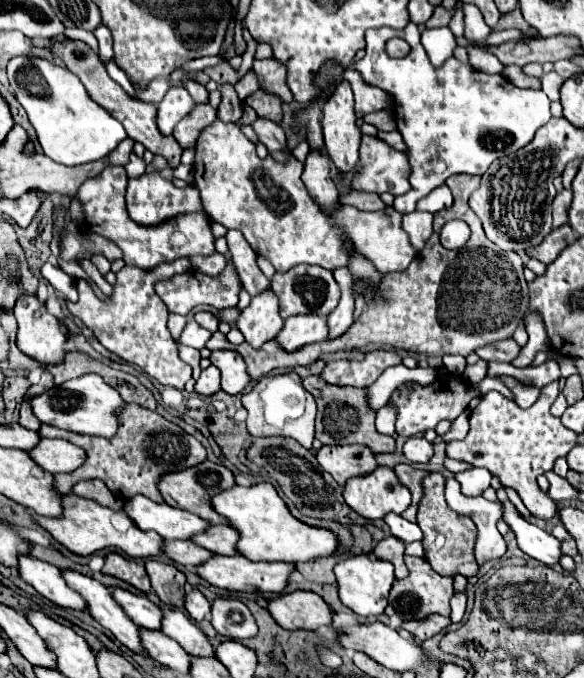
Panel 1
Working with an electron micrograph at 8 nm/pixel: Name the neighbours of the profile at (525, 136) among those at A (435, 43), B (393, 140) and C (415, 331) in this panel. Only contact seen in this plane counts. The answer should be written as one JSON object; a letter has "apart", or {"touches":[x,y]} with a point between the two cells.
{"A":{"touches":[427,54]},"B":{"touches":[402,138]},"C":{"touches":[460,173]}}

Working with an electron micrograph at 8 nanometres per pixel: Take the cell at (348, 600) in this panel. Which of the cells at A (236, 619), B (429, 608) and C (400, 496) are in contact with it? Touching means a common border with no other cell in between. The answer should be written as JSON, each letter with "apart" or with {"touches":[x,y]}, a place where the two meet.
{"A":"apart","B":{"touches":[388,595]},"C":"apart"}

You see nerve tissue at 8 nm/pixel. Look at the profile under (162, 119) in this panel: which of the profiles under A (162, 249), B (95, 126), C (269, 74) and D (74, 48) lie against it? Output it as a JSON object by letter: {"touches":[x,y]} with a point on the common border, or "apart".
{"A":"apart","B":"apart","C":"apart","D":{"touches":[157,126]}}

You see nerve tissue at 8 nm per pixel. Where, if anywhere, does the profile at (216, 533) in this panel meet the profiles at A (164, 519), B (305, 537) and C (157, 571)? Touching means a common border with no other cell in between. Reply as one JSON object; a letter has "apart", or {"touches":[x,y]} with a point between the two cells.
{"A":{"touches":[199,533]},"B":{"touches":[238,536]},"C":"apart"}

